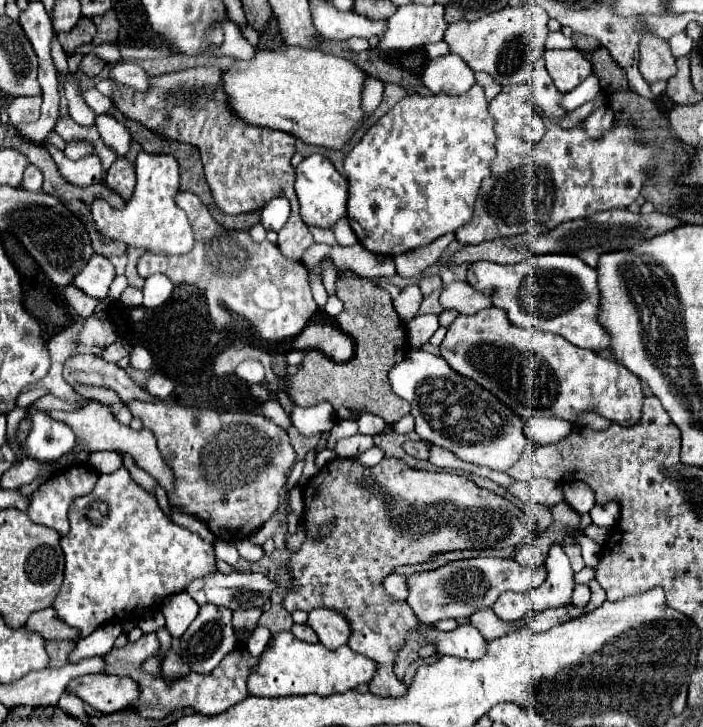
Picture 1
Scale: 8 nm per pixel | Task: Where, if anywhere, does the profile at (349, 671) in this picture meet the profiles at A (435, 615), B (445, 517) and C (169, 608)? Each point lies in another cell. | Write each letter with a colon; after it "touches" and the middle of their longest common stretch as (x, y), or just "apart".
A: apart
B: touches (365, 657)
C: apart

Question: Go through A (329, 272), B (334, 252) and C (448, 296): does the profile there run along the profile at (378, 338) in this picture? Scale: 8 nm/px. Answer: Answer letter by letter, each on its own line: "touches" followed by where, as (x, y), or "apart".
A: touches (335, 287)
B: touches (358, 275)
C: apart

